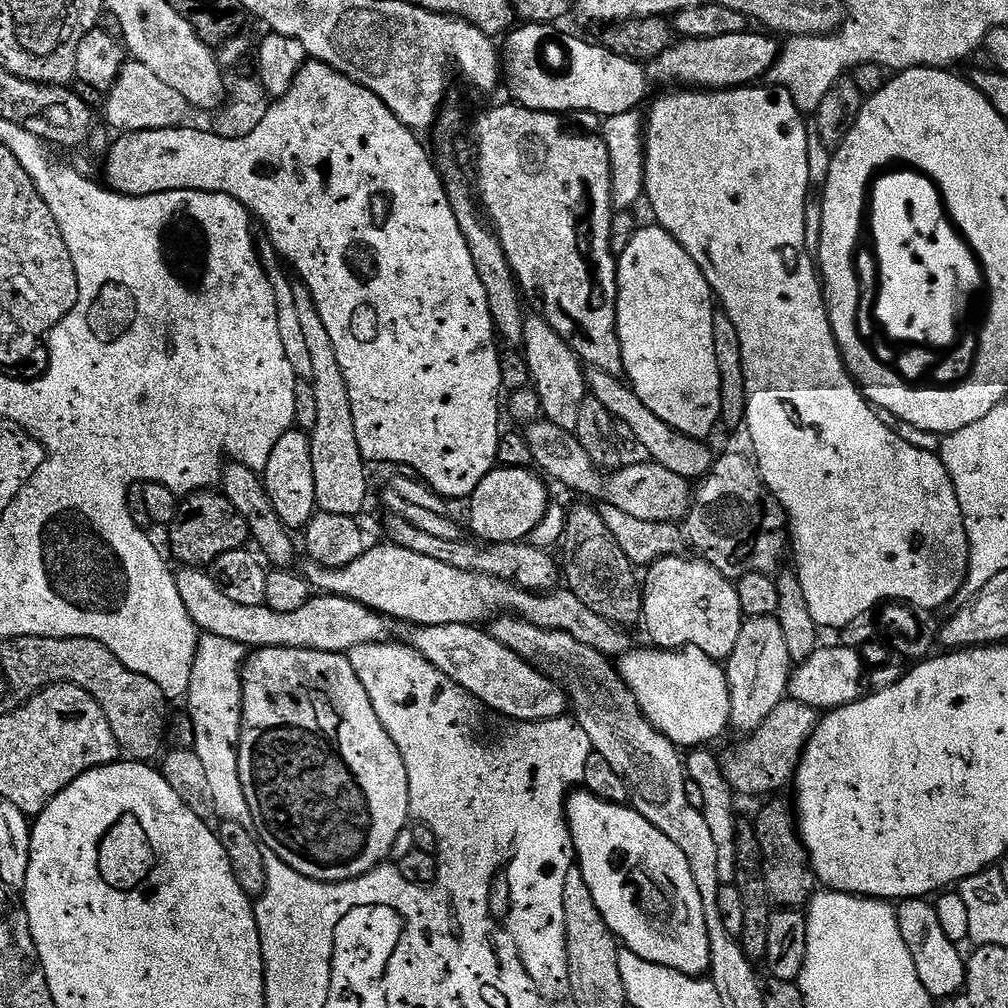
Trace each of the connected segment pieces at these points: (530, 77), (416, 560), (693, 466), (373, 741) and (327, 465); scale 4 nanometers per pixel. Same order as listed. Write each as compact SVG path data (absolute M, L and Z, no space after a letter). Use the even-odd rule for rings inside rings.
M524 22L524 23L521 23L521 24L520 24L520 25L519 25L519 26L516 26L516 27L513 27L513 28L512 28L512 29L511 29L511 31L509 31L509 32L508 32L508 33L507 33L507 35L505 35L505 36L504 36L504 37L503 37L503 40L504 40L504 39L505 39L505 40L504 40L504 46L503 46L503 44L502 44L502 80L503 80L503 83L504 83L504 84L506 84L506 83L508 83L508 92L509 92L509 94L510 94L510 95L512 95L512 96L509 96L509 97L511 97L511 99L512 99L512 100L513 100L513 101L515 101L515 103L517 103L517 104L519 104L519 105L520 105L520 107L522 107L522 108L528 108L528 109L529 109L529 110L530 110L530 111L532 111L532 112L555 112L555 113L557 113L557 114L565 114L565 113L564 113L564 112L569 112L569 114L575 114L575 113L578 113L578 112L593 112L593 113L594 113L594 115L595 115L595 116L597 116L597 118L607 118L607 117L610 117L610 116L613 116L613 115L614 115L614 114L626 114L626 113L627 113L627 112L634 112L634 111L637 111L637 109L639 109L639 108L640 108L640 107L641 107L641 106L640 106L640 105L639 105L639 104L640 104L640 103L642 103L642 102L643 102L643 100L644 100L644 99L646 99L646 100L645 100L645 101L647 101L647 100L648 100L648 99L649 99L649 96L648 96L648 87L650 87L650 86L651 86L651 84L652 84L652 80L653 80L653 82L654 82L654 83L656 83L656 84L672 84L672 85L668 85L668 86L683 86L683 87L684 87L684 88L685 88L685 89L688 89L688 90L727 90L727 89L730 89L730 88L743 88L743 87L745 87L745 86L752 86L752 85L755 85L755 84L756 84L756 83L757 83L757 82L760 82L760 81L763 81L763 80L764 80L764 79L765 79L765 77L767 77L767 75L768 75L768 71L770 71L770 69L771 69L771 68L772 68L772 67L773 67L773 66L774 66L774 62L775 62L775 61L776 61L776 60L777 60L777 59L778 59L778 58L779 58L779 56L780 56L780 50L781 50L781 45L780 45L780 44L779 44L779 43L777 43L777 44L775 44L775 42L774 42L774 41L772 41L772 40L775 40L775 39L773 39L773 37L772 37L772 36L771 36L771 35L768 35L768 34L765 34L765 33L764 33L764 32L763 32L763 31L760 31L760 30L755 30L755 31L756 31L756 32L752 32L752 31L753 31L753 30L745 30L745 31L742 31L742 32L739 32L739 33L738 33L738 34L726 34L726 35L725 35L725 36L723 36L723 37L722 37L722 38L702 38L702 39L701 39L701 40L685 40L685 39L683 39L683 38L680 38L680 39L677 39L677 40L676 40L676 41L675 41L675 42L673 42L673 44L672 44L672 45L671 45L671 46L669 46L669 47L668 47L668 48L667 48L667 49L666 49L666 50L665 50L665 51L664 51L664 52L663 52L663 53L662 53L662 54L658 54L658 55L657 55L657 56L656 56L656 57L655 57L655 59L653 59L653 60L650 60L650 61L647 61L647 64L646 64L646 67L645 67L645 65L644 65L644 64L643 64L643 63L640 63L640 62L637 62L637 61L635 61L635 60L631 60L631 59L630 59L630 58L626 58L626 57L625 57L625 56L619 56L619 55L618 55L618 53L617 53L617 52L612 52L612 51L611 51L611 50L609 50L609 48L607 48L607 46L605 46L605 45L604 45L604 44L603 44L603 43L600 43L600 42L597 42L597 44L591 44L591 42L590 42L590 41L588 41L588 40L583 40L583 38L582 38L582 37L580 37L580 36L560 36L560 37L558 37L558 38L557 38L557 40L556 40L556 36L555 36L555 34L554 34L554 33L552 33L552 31L553 31L553 29L552 29L552 28L551 28L551 27L549 27L549 25L547 25L547 24L529 24L529 23L527 23L527 22ZM555 40L556 40L556 44L557 44L557 46L558 46L558 47L560 47L560 52L561 52L561 54L562 54L562 55L564 55L564 60L565 60L565 62L566 62L566 63L568 63L568 65L566 65L566 66L565 66L565 68L564 68L564 69L562 69L562 70L561 70L561 72L555 72L555 70L554 70L554 69L552 69L552 68L547 68L547 66L546 66L546 65L544 65L544 60L543 60L543 58L542 58L542 57L540 57L540 55L542 55L542 54L543 54L543 52L544 52L544 51L546 51L546 50L547 50L547 48L548 48L548 47L550 47L550 46L551 46L551 44L552 44L552 43L554 43L554 42L555 42Z
M383 542L365 547L364 553L350 566L327 568L321 564L305 563L302 574L317 593L326 596L350 598L372 612L379 612L392 620L420 626L446 626L447 624L479 625L499 617L501 614L519 616L520 619L538 626L542 630L554 630L570 634L582 646L598 650L609 658L625 656L633 651L634 644L627 631L616 624L606 622L590 606L582 603L573 592L549 590L547 592L527 592L511 580L494 578L477 572L458 570L426 558L426 554L414 554L414 550L402 550L402 546Z
M588 368L586 383L589 393L595 400L602 402L606 410L610 410L613 420L634 430L638 442L646 446L651 463L666 466L666 470L686 478L689 482L699 481L705 473L711 471L714 454L706 448L708 446L705 441L695 440L693 436L666 426L666 422L662 422L662 418L658 418L658 414L654 414L654 410L650 410L650 406L646 406L646 402L642 402L642 398L638 398L638 394L623 379L606 374L606 370Z
M257 648L242 665L242 679L244 705L240 719L238 787L246 793L246 803L250 805L252 822L261 845L267 851L278 854L278 858L282 858L286 866L298 870L298 874L327 884L353 880L381 867L388 860L398 833L409 827L410 786L406 762L402 762L402 754L398 746L394 746L394 738L390 738L386 726L382 726L382 718L374 714L374 702L370 702L370 694L366 694L366 686L362 686L354 666L350 666L347 655L342 652L323 652L309 648Z
M293 283L294 307L298 309L298 319L304 331L304 341L310 349L310 359L314 374L311 378L314 390L314 403L318 406L318 422L314 422L314 430L310 434L312 460L314 468L314 494L319 511L330 514L342 514L353 518L359 517L364 503L368 500L368 476L364 473L366 463L358 450L358 434L354 434L354 410L350 410L350 390L346 390L346 378L342 378L342 366L338 366L338 354L334 354L334 342L330 342L330 334L322 318L318 318L318 306L314 306L314 298L305 284Z

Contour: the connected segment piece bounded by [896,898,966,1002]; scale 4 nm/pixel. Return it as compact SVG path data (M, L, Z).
M917 898L914 900L901 900L896 908L898 918L898 930L902 930L902 942L906 942L906 950L910 950L910 958L914 958L914 970L918 970L918 978L922 978L922 986L932 995L937 1002L955 997L964 986L964 970L966 967L965 953L960 953L961 949L942 930L938 922L936 905L931 899Z

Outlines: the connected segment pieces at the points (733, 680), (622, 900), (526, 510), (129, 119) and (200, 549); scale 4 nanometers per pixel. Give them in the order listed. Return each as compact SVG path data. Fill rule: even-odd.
M749 616L744 621L738 634L738 646L728 655L726 671L728 674L728 689L730 690L730 724L733 729L751 734L762 722L766 722L770 710L778 706L788 696L788 679L792 676L794 665L790 658L790 650L786 646L786 637L782 634L782 626L775 616Z
M576 790L569 795L566 815L568 829L572 831L575 863L582 878L586 878L590 895L617 941L638 954L638 958L646 958L646 962L678 970L687 976L703 977L710 966L710 934L706 930L702 894L698 894L686 854L682 854L682 850L678 850L662 830L646 822L635 808L599 800L587 790Z
M531 467L493 468L486 474L486 478L482 478L482 482L478 482L470 497L472 505L468 508L468 520L472 523L473 534L481 536L488 544L514 544L527 541L534 526L542 522L550 503L550 497L543 483L545 484L545 481Z
M135 62L125 63L120 76L108 89L102 107L103 119L108 127L120 134L174 128L185 123L187 112L190 112L190 106L178 90L166 86L166 82L156 77L147 66Z
M201 490L185 495L179 501L174 522L167 525L166 532L177 565L201 570L222 558L222 554L245 547L250 540L246 518L242 518L242 514L230 506L220 490Z

